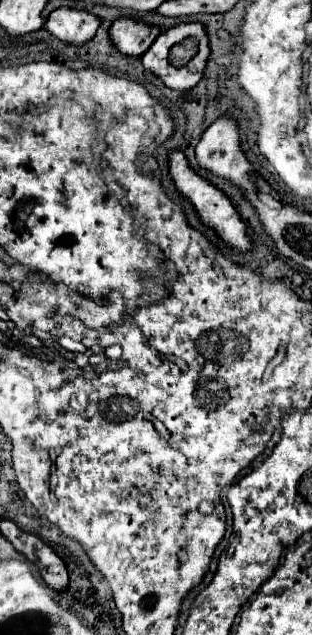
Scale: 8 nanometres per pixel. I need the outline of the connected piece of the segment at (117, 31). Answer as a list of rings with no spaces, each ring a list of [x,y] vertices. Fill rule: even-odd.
[[[120,16],[110,26],[110,38],[116,48],[128,56],[142,56],[158,38],[160,28],[148,26],[132,16]]]

